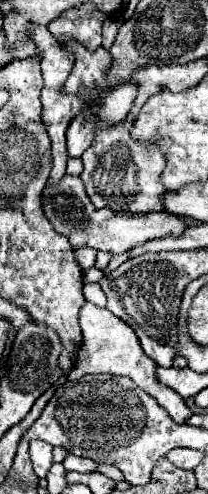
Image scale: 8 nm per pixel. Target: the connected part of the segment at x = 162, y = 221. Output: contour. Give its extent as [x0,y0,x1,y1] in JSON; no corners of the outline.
[43,175,187,255]

